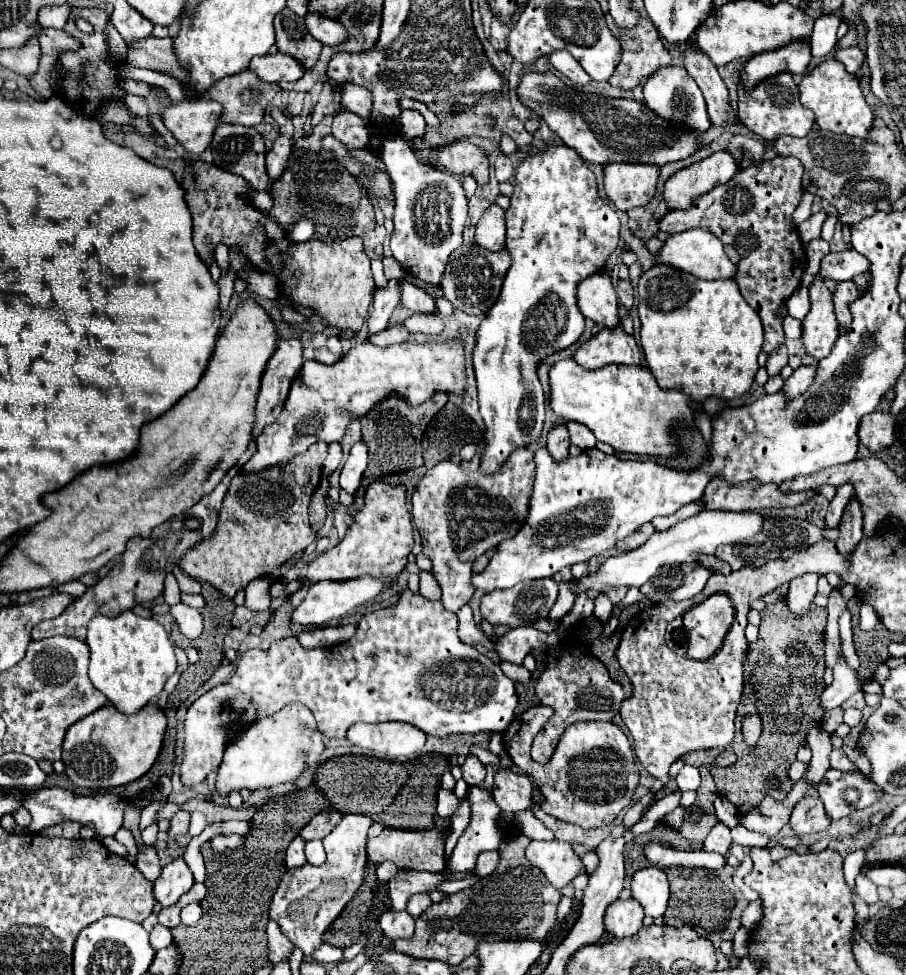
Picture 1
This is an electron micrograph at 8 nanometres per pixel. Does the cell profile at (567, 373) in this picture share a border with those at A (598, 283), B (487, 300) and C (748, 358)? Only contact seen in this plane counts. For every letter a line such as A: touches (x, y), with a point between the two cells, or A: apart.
A: apart
B: apart
C: touches (665, 388)

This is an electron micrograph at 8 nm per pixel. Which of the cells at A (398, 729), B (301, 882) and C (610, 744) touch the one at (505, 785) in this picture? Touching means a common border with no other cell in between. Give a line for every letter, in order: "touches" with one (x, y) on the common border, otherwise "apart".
A: apart
B: apart
C: touches (527, 775)

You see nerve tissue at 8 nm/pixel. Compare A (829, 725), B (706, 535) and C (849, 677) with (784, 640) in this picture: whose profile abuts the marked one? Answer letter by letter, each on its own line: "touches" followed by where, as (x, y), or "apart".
A: touches (823, 718)
B: apart
C: touches (821, 699)

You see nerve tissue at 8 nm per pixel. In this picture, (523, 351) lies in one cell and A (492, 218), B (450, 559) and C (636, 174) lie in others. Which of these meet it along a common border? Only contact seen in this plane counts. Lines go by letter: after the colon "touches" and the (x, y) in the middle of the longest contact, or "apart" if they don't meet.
A: touches (505, 230)
B: touches (503, 462)
C: touches (611, 204)

